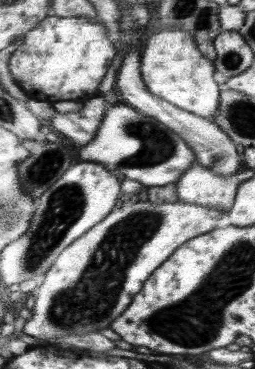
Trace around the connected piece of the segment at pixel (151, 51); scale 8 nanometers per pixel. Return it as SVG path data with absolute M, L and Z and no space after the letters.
M166 29L154 33L141 57L140 72L146 88L174 106L210 119L218 112L221 88L214 81L215 66L199 50L194 37L185 30Z

